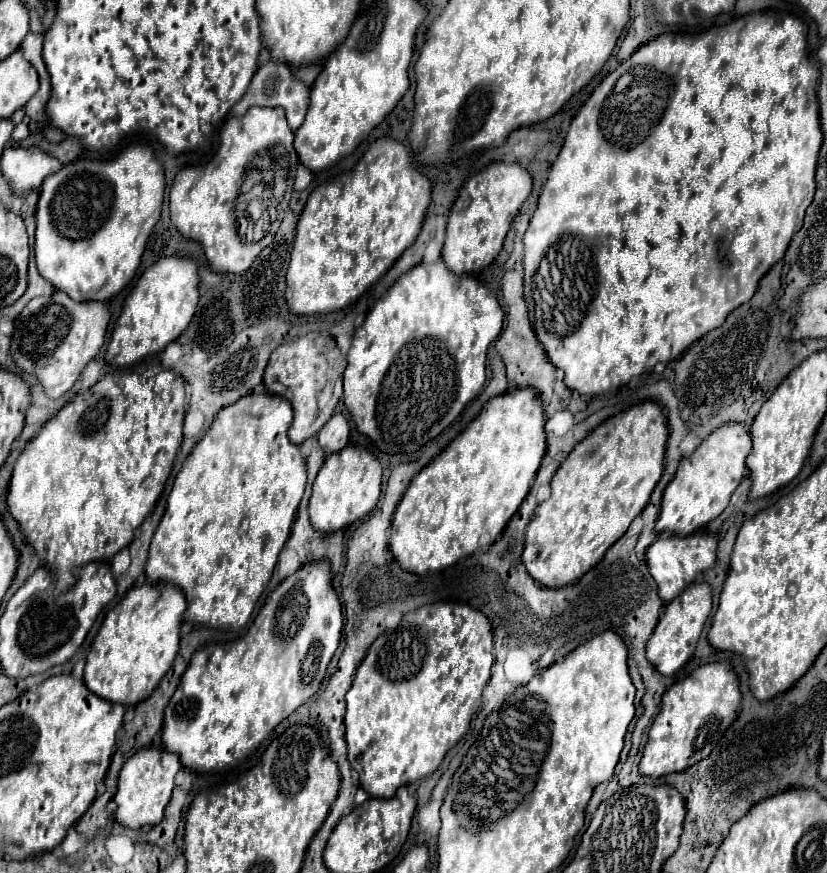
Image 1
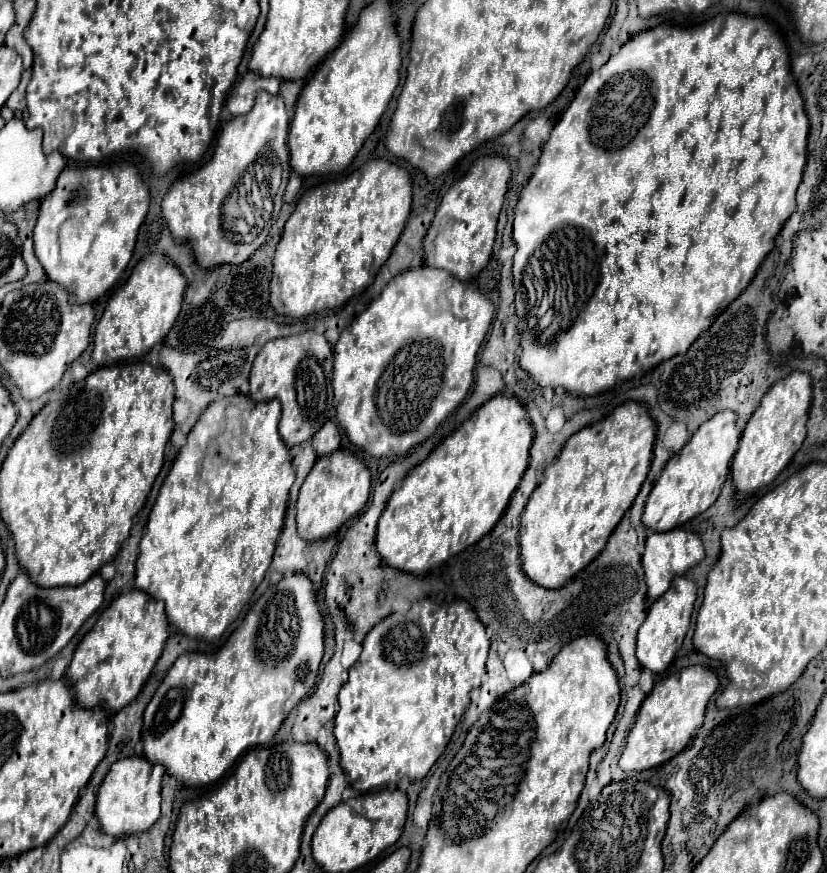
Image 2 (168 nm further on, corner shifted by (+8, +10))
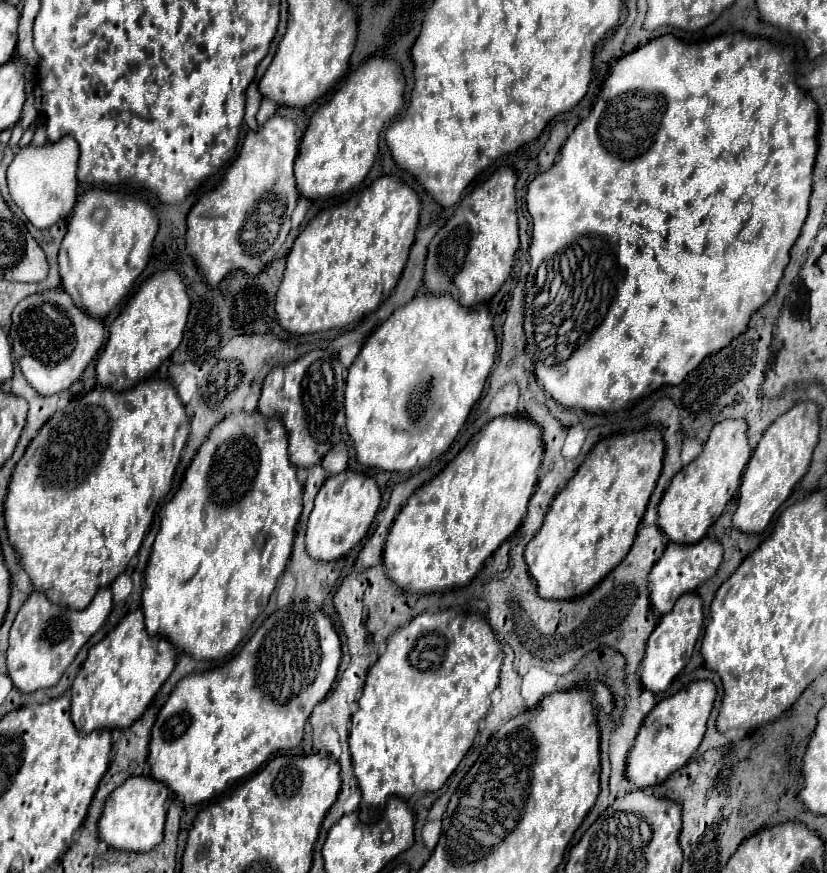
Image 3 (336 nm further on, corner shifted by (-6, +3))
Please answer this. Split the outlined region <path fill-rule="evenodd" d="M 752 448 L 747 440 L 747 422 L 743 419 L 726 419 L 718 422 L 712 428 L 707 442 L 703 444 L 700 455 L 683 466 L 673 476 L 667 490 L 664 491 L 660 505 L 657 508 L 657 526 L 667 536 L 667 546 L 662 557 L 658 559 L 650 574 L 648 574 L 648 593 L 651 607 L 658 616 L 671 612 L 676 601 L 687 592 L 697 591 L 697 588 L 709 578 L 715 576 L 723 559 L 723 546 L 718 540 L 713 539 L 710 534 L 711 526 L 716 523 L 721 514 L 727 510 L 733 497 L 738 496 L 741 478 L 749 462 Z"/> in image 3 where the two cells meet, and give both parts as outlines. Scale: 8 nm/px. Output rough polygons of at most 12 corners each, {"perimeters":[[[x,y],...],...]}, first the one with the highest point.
{"perimeters":[[[746,420],[715,424],[657,508],[688,546],[738,496],[751,452]],[[710,535],[668,542],[647,578],[652,609],[715,576],[723,546]]]}

